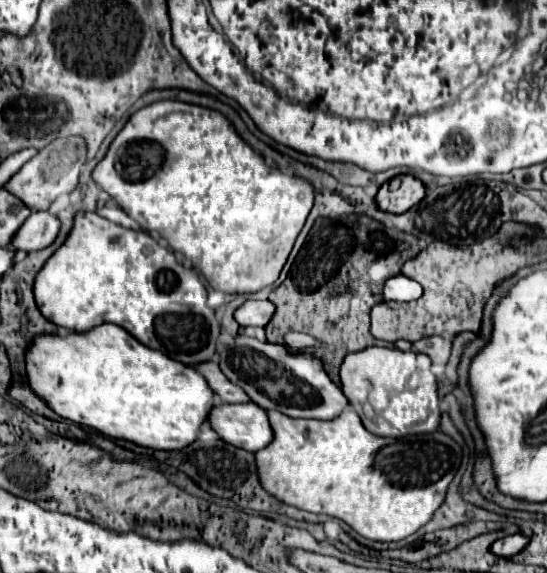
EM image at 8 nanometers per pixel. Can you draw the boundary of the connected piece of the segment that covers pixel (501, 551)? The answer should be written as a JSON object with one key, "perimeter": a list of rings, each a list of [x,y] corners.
{"perimeter":[[[516,533],[516,535],[510,535],[510,537],[502,537],[498,541],[494,541],[494,545],[490,545],[490,551],[498,557],[512,557],[516,553],[520,553],[528,543],[528,537]]]}

